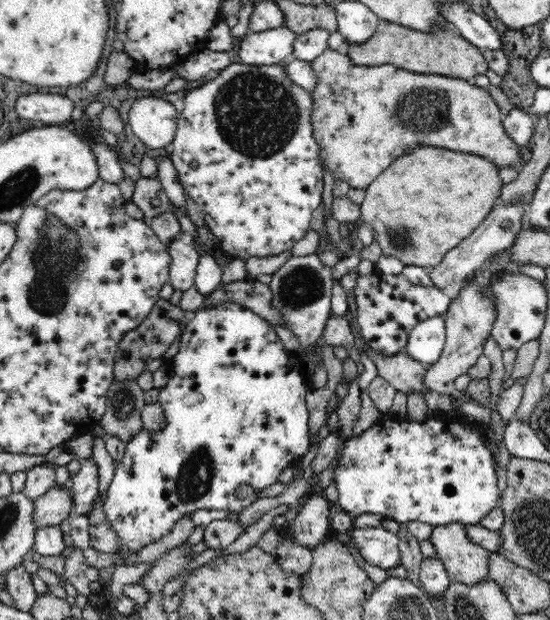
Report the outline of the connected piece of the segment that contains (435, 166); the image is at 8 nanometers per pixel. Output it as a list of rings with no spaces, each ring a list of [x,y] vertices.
[[[422,146],[398,156],[368,188],[360,216],[376,232],[382,256],[394,256],[404,266],[436,268],[444,256],[468,238],[494,210],[504,182],[500,168],[476,154]]]

